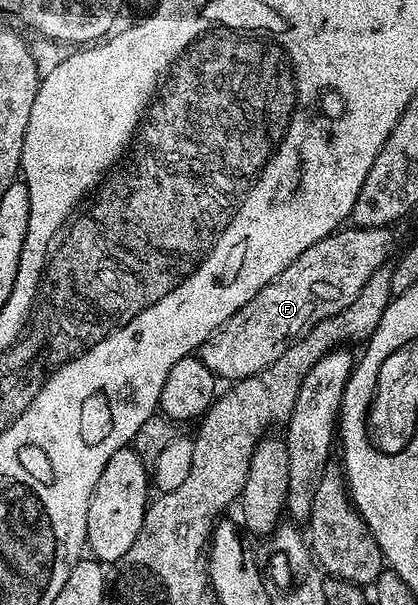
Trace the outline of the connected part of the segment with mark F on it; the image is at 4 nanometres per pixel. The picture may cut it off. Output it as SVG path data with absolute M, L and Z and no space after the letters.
M344 227L302 251L280 277L258 291L246 307L204 341L198 350L200 361L228 383L241 381L273 365L319 321L338 315L358 299L374 271L385 268L384 260L393 256L392 232L388 227Z

